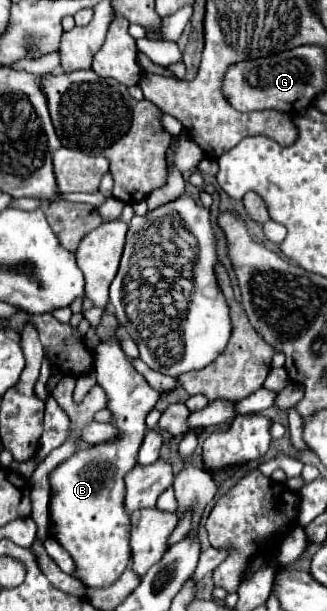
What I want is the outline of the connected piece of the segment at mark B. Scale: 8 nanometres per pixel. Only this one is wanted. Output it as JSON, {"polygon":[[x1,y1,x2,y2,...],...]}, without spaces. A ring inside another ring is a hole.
{"polygon":[[119,340,95,348,95,372,97,384,107,394,107,410,111,412,111,424,117,428,117,438,77,450,49,474,49,538,57,540,73,558,73,578,87,588,107,588,131,562,131,518,123,506,125,474,135,466,139,446,147,434,145,416,155,408,159,392,149,388,143,376,133,370]]}

